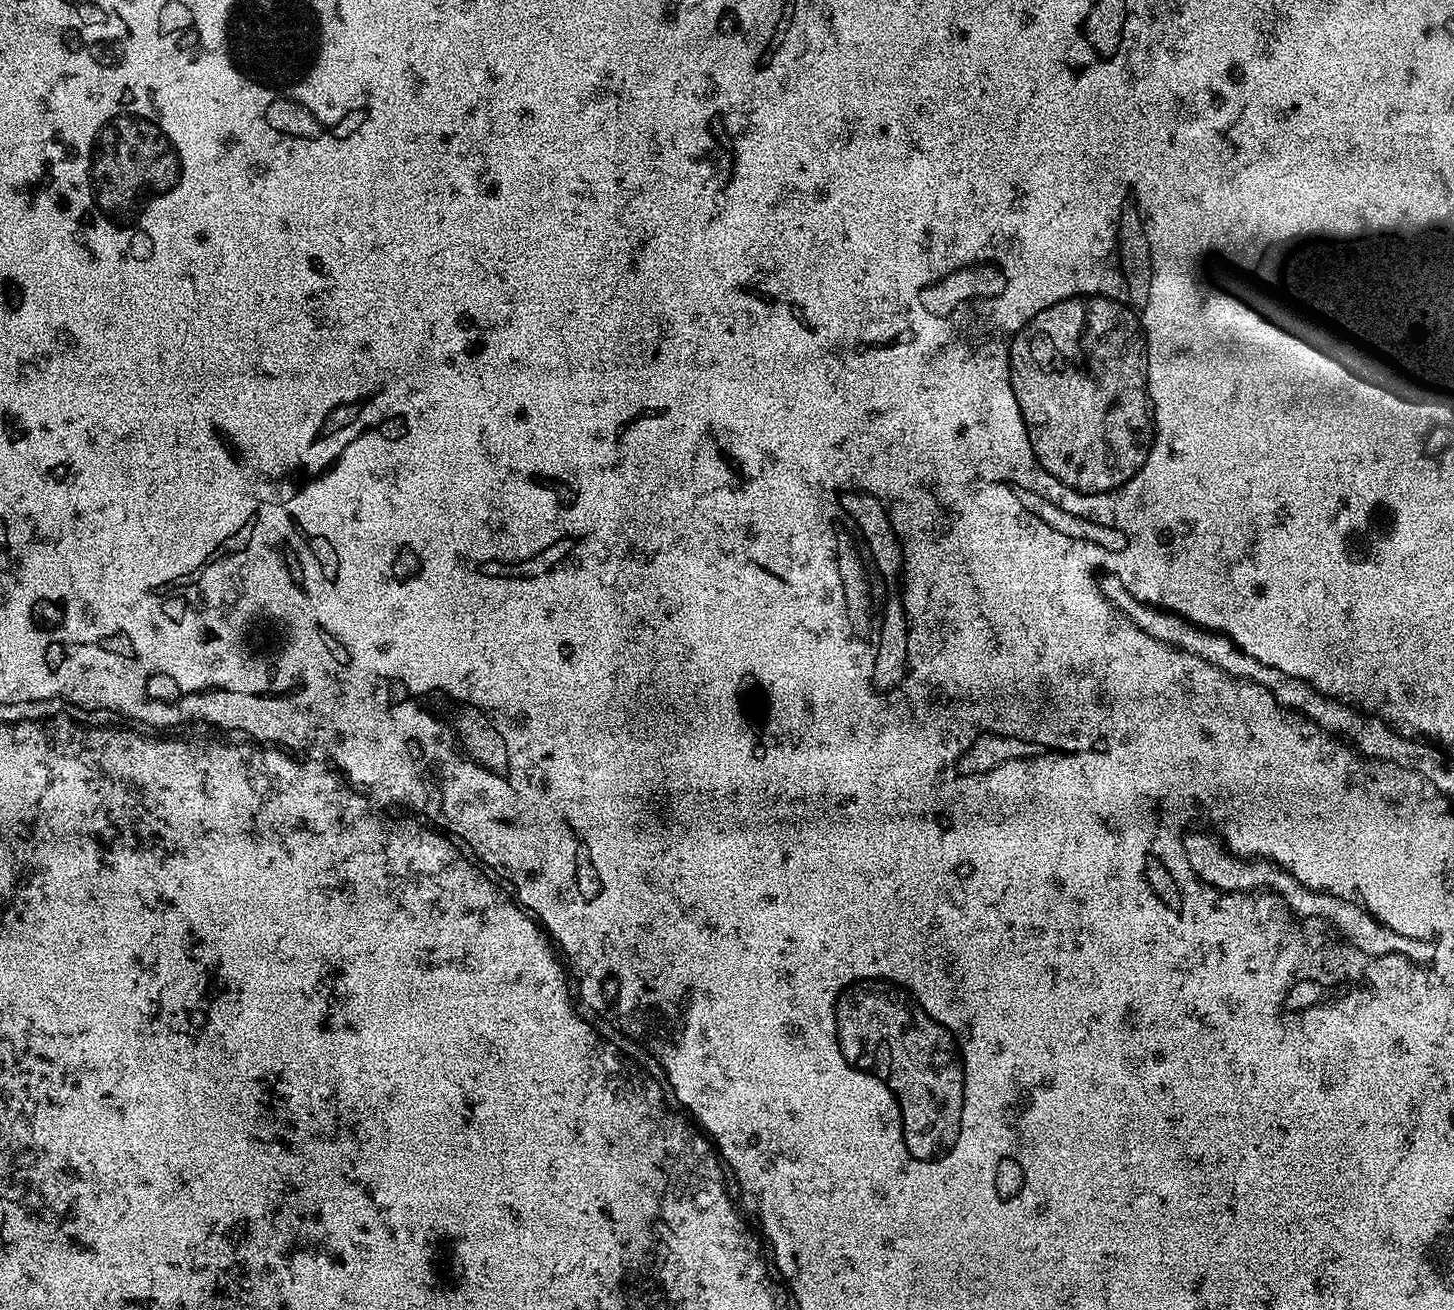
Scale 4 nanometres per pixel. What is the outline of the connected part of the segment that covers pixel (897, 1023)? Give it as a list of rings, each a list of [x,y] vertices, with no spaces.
[[[866,980],[845,988],[836,997],[834,1015],[836,1027],[839,1029],[836,1037],[846,1062],[862,1072],[872,1073],[894,1094],[900,1107],[900,1124],[904,1128],[904,1141],[916,1164],[944,1164],[944,1160],[948,1160],[948,1156],[956,1152],[956,1144],[960,1144],[960,1136],[964,1136],[964,1104],[968,1104],[968,1060],[964,1060],[964,1044],[960,1044],[960,1036],[952,1032],[952,1020],[936,1020],[936,1012],[932,1012],[932,1008],[924,1008],[924,1000],[920,1000],[920,992],[909,996],[903,988],[883,980]]]

